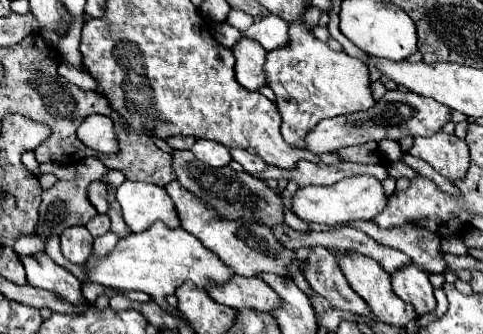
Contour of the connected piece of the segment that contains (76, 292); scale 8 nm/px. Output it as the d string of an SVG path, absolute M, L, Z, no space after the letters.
M36 253L32 257L20 257L20 259L24 263L28 283L32 287L56 293L70 305L86 303L82 295L82 283L70 271L56 265L46 253Z

